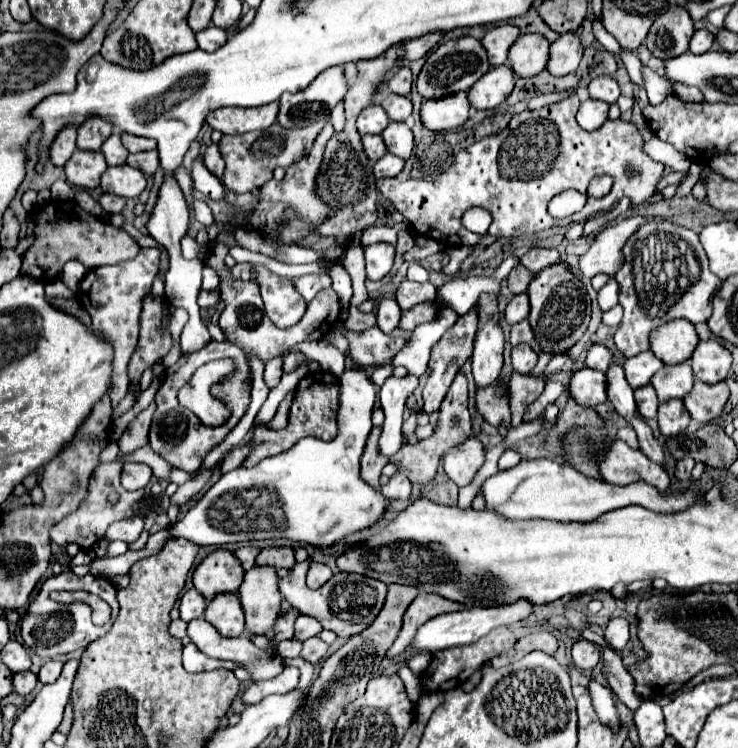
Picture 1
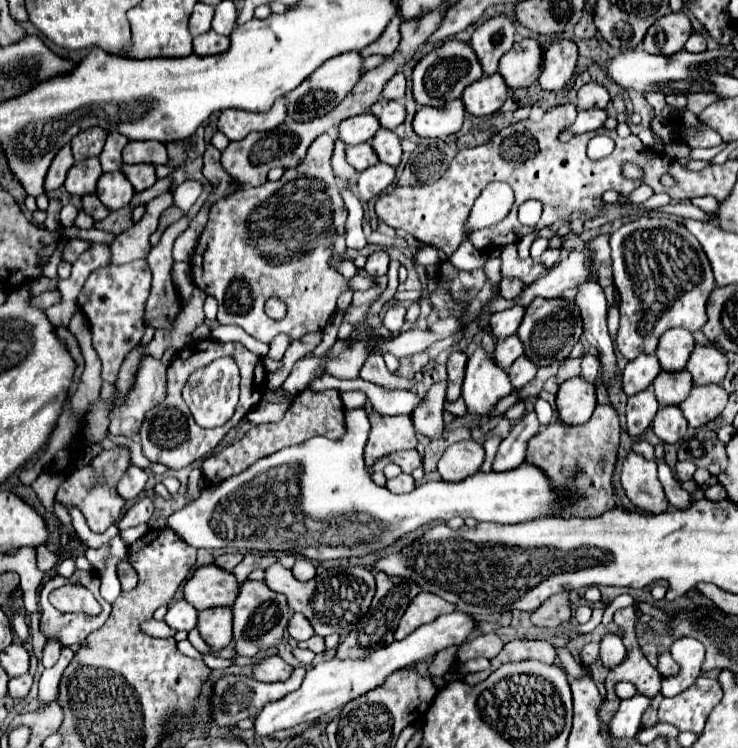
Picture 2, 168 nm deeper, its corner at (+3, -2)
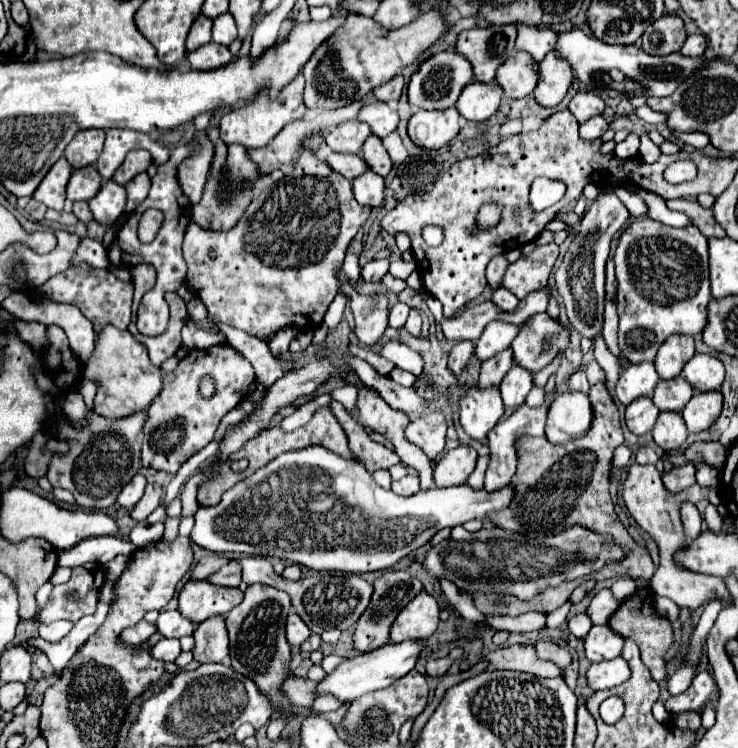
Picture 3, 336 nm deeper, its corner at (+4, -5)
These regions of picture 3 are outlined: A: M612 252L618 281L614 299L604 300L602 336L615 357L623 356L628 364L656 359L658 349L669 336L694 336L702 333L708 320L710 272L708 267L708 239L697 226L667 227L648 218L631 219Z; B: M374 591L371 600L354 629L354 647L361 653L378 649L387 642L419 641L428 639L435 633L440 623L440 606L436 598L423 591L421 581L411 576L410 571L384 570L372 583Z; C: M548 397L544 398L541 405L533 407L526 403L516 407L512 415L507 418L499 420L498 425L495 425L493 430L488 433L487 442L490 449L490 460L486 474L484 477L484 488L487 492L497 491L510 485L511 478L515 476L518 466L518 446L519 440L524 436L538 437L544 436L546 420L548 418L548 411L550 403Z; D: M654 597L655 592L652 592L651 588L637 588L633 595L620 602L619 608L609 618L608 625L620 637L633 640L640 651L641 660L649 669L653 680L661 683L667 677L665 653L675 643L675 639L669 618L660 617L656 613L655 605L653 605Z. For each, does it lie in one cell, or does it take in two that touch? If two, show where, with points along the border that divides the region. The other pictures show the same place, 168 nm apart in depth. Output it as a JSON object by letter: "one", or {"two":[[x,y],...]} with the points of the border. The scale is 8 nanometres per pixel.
{"A":{"two":[[613,299],[618,318],[617,345],[621,355]]},"B":{"two":[[422,590],[392,621],[389,630],[390,641]]},"C":"one","D":"one"}

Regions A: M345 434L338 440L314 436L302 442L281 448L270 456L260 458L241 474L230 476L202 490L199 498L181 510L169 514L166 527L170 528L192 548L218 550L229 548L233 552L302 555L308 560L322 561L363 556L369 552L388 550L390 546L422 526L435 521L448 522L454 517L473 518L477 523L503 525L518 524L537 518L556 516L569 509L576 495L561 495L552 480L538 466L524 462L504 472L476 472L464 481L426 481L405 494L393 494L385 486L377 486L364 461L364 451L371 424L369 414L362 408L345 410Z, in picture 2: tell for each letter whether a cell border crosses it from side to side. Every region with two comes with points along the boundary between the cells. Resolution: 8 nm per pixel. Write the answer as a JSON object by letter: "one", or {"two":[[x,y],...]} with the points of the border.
{"A":"one"}

